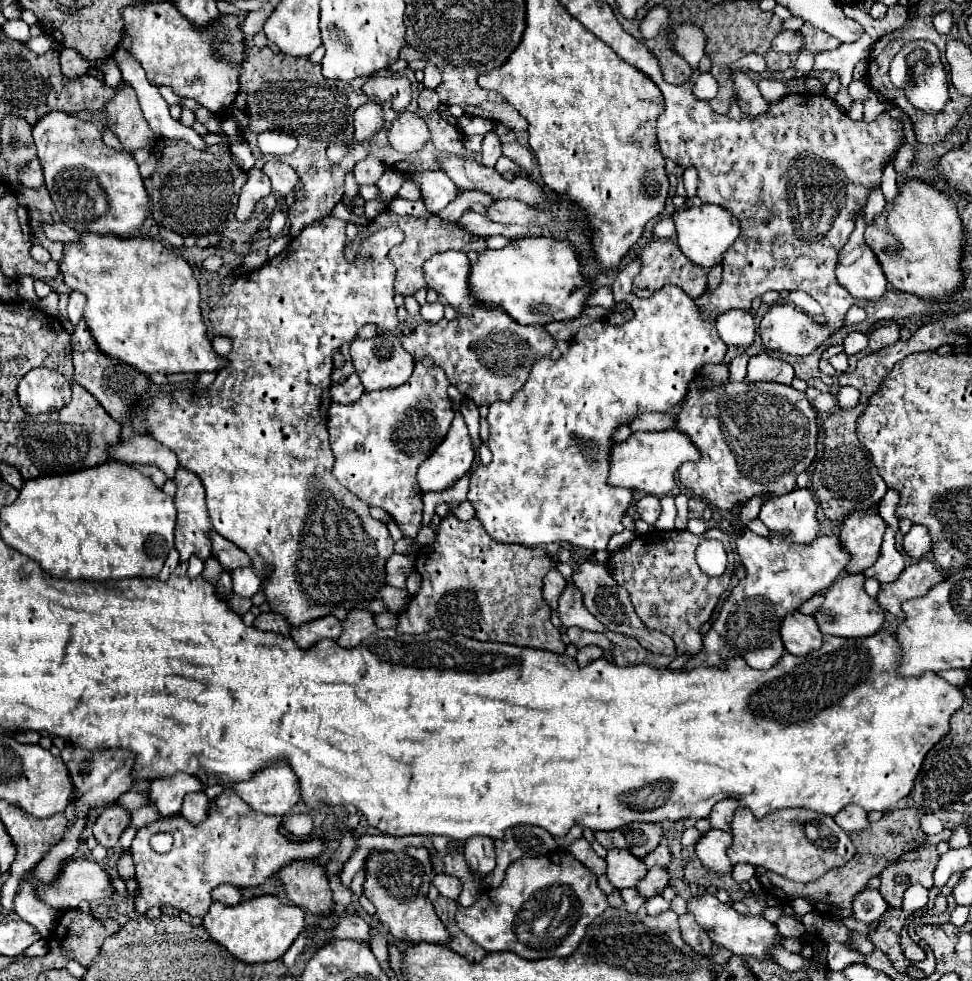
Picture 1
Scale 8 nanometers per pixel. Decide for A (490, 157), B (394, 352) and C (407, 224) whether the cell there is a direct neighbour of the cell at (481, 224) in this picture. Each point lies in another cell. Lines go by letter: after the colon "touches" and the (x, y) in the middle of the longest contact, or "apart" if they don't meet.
A: apart
B: apart
C: touches (470, 232)

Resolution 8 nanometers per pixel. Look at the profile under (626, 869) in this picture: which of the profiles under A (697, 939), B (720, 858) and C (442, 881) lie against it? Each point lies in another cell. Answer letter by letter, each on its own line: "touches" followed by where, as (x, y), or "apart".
A: apart
B: apart
C: apart

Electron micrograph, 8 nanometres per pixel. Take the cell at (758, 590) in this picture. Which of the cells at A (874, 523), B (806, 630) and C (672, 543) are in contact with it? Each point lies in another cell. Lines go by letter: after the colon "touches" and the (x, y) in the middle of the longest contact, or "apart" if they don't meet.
A: touches (846, 549)
B: touches (779, 629)
C: touches (701, 648)

